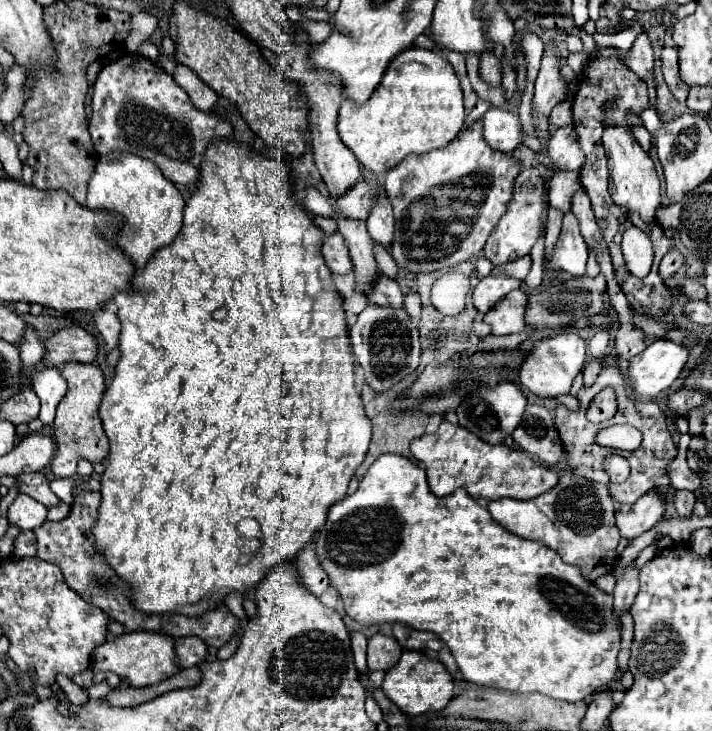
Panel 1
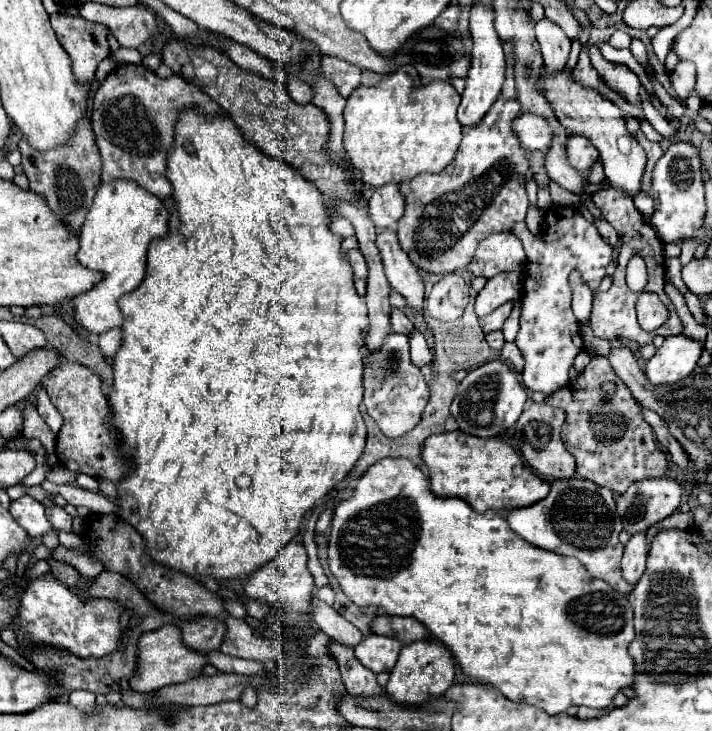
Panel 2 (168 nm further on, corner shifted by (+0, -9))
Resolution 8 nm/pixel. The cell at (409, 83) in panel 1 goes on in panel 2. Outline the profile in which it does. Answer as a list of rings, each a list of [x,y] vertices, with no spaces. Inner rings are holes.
[[[407,64],[399,70],[387,74],[381,82],[373,86],[359,86],[347,98],[343,110],[345,136],[343,146],[349,156],[351,166],[361,174],[361,180],[373,188],[387,182],[405,182],[421,172],[441,172],[457,154],[461,142],[461,124],[457,120],[457,106],[461,96],[447,80],[435,80],[423,84],[417,70]]]

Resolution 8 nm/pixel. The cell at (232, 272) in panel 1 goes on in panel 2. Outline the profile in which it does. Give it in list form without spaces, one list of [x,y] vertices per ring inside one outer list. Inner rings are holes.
[[[195,110],[183,112],[175,130],[175,148],[169,152],[167,178],[173,184],[175,208],[167,238],[153,240],[147,252],[147,272],[139,288],[119,298],[123,312],[123,344],[113,360],[115,384],[109,398],[109,430],[117,434],[117,454],[129,464],[117,484],[119,516],[145,540],[147,554],[165,568],[189,574],[193,580],[247,578],[301,534],[301,522],[317,500],[331,494],[361,458],[367,426],[359,410],[363,398],[363,346],[367,330],[365,300],[355,292],[351,266],[343,260],[341,236],[329,232],[329,208],[319,190],[303,180],[287,162],[267,156],[245,140],[231,118],[209,120]]]

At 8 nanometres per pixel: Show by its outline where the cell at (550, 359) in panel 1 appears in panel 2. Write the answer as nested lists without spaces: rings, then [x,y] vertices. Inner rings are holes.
[[[551,206],[547,210],[543,220],[545,240],[537,240],[525,222],[515,224],[511,232],[523,242],[527,254],[527,264],[523,268],[525,294],[521,330],[515,340],[525,360],[521,378],[525,388],[531,392],[543,392],[545,396],[551,396],[569,384],[569,370],[573,368],[573,360],[583,350],[579,322],[571,312],[569,274],[577,268],[589,288],[597,290],[605,276],[605,268],[611,262],[613,248],[603,242],[595,224],[585,220],[585,216],[573,206]]]

